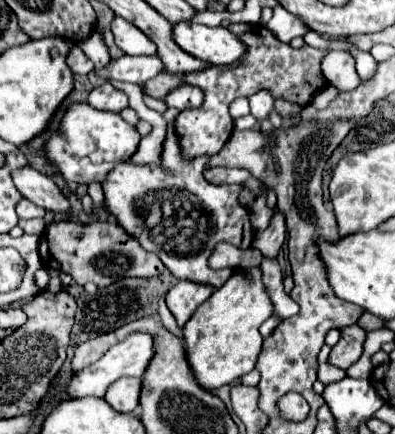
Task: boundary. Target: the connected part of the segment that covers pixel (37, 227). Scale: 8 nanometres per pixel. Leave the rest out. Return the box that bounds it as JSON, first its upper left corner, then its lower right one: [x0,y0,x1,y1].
[18,218,46,235]

